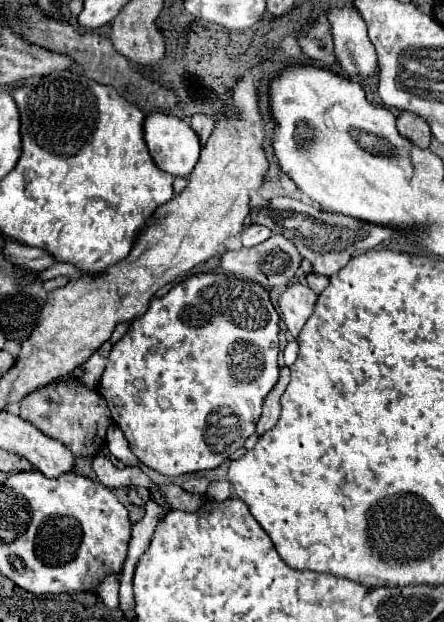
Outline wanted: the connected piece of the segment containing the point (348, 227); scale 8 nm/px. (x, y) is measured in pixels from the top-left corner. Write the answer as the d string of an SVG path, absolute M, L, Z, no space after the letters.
M290 197L272 199L268 207L262 211L262 215L254 217L252 221L264 223L274 233L282 233L284 237L292 239L300 255L312 263L312 273L326 275L326 277L340 271L356 253L374 249L388 237L398 237L398 233L390 231L390 227L378 227L378 225L370 225L370 223L364 223L346 215L328 213L328 211L322 211L318 207L306 205Z

